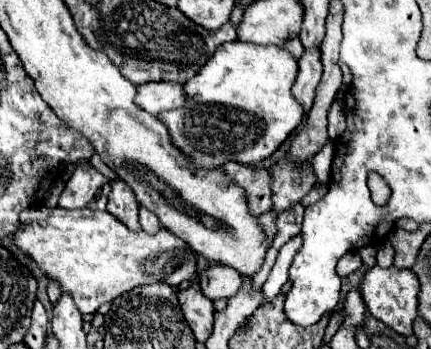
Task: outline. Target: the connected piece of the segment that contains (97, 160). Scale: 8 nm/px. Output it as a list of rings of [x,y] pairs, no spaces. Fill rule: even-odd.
[[[94,153],[93,156],[89,159],[89,162],[99,170],[106,178],[109,178],[109,181],[113,181],[118,178],[117,174],[113,172],[104,162],[101,160],[100,156],[97,153]]]

